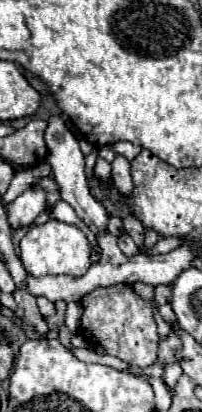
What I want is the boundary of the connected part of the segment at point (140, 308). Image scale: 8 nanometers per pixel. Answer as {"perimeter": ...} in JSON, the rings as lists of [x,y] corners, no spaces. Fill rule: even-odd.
{"perimeter":[[[127,283],[97,287],[95,291],[83,295],[81,299],[83,307],[81,331],[93,345],[101,345],[107,355],[119,357],[121,361],[135,367],[151,367],[157,361],[157,343],[159,343],[159,331],[153,313],[163,303],[171,303],[171,295],[173,295],[171,285],[155,287],[153,299],[143,299]]]}

